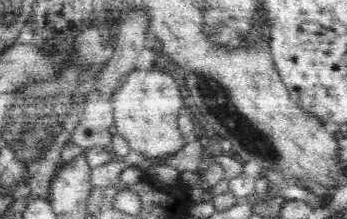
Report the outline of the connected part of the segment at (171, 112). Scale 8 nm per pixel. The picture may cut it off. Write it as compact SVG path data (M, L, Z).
M136 69L119 84L110 102L117 133L127 140L133 151L149 158L167 157L186 144L177 122L185 110L184 102L170 73Z

